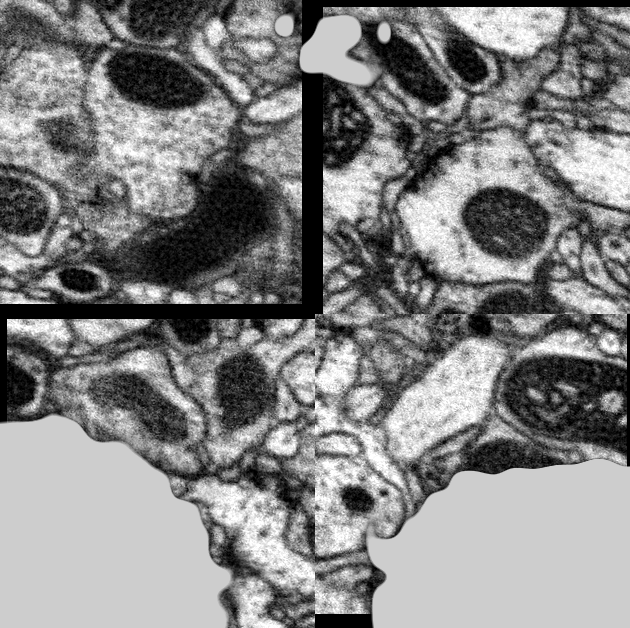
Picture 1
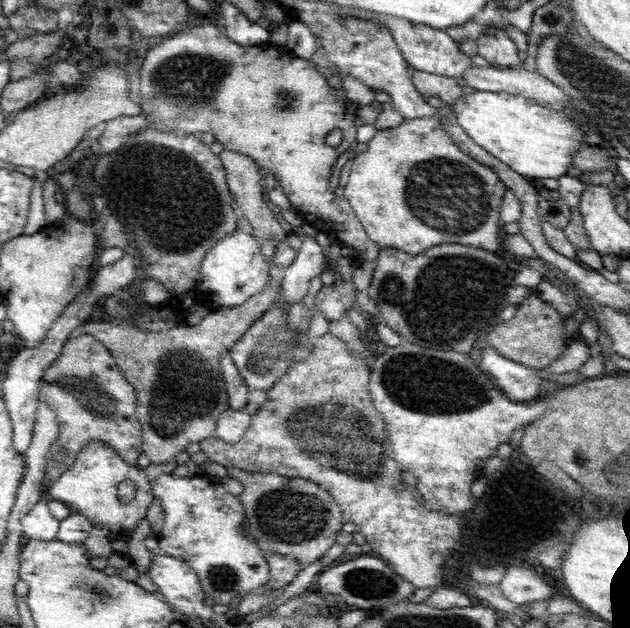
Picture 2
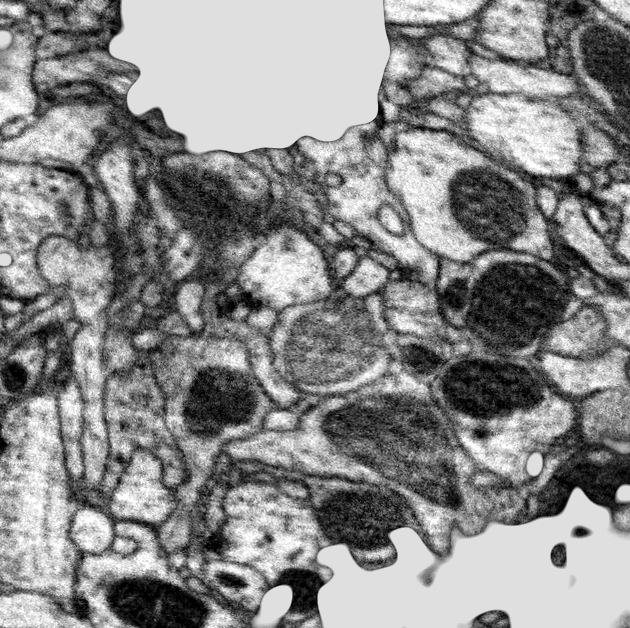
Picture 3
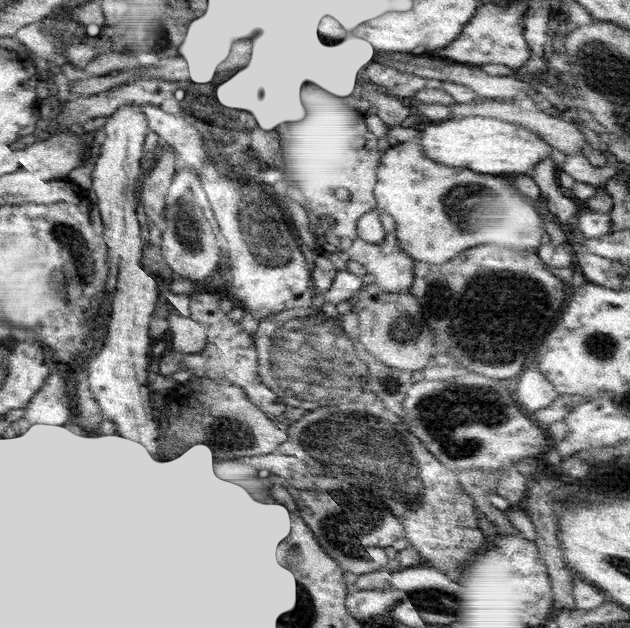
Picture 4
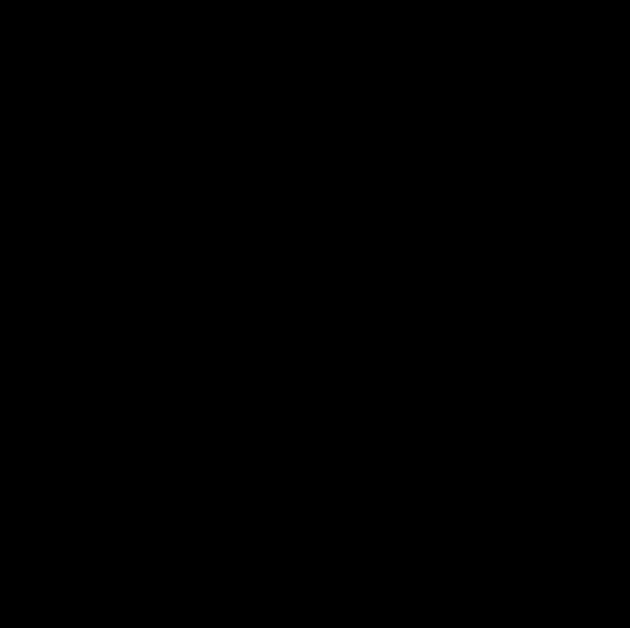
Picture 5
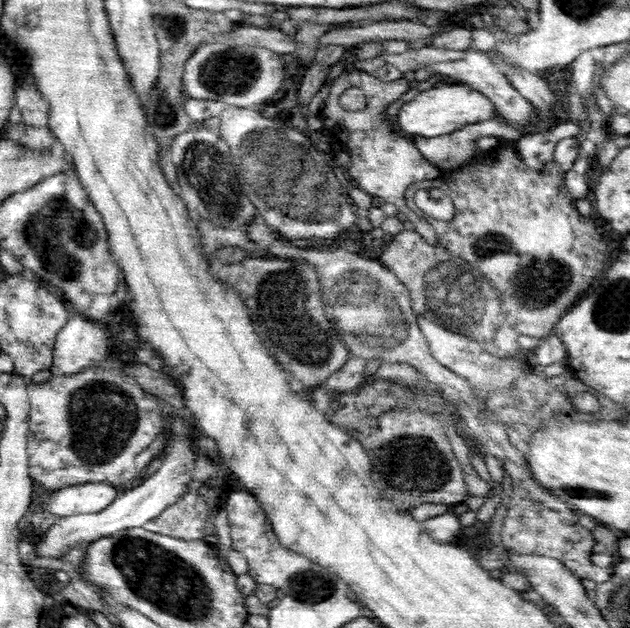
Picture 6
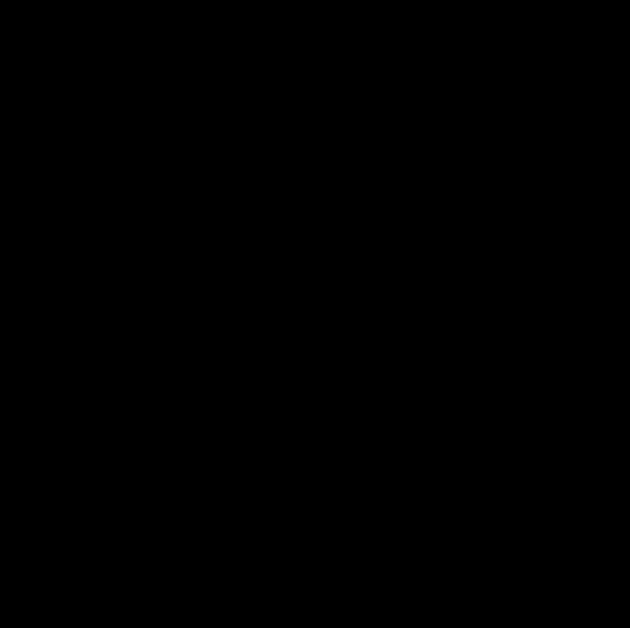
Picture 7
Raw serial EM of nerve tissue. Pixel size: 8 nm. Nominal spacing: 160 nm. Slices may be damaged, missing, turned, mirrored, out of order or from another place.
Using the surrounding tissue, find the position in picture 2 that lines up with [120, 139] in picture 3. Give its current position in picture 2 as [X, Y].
[85, 142]

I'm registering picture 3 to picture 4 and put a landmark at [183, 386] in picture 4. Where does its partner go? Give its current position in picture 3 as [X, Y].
[176, 350]

